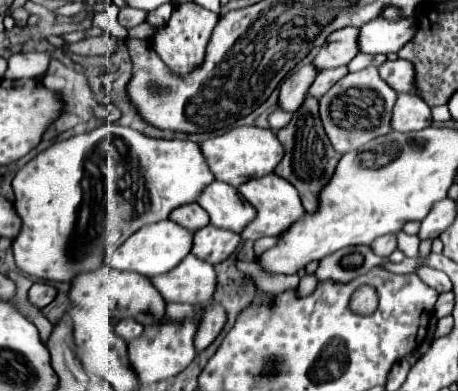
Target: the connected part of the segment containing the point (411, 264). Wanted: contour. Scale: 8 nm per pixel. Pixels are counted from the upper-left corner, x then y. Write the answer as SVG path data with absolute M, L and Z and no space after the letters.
M404 259L402 263L384 263L382 267L392 273L412 273L420 263L416 259Z

